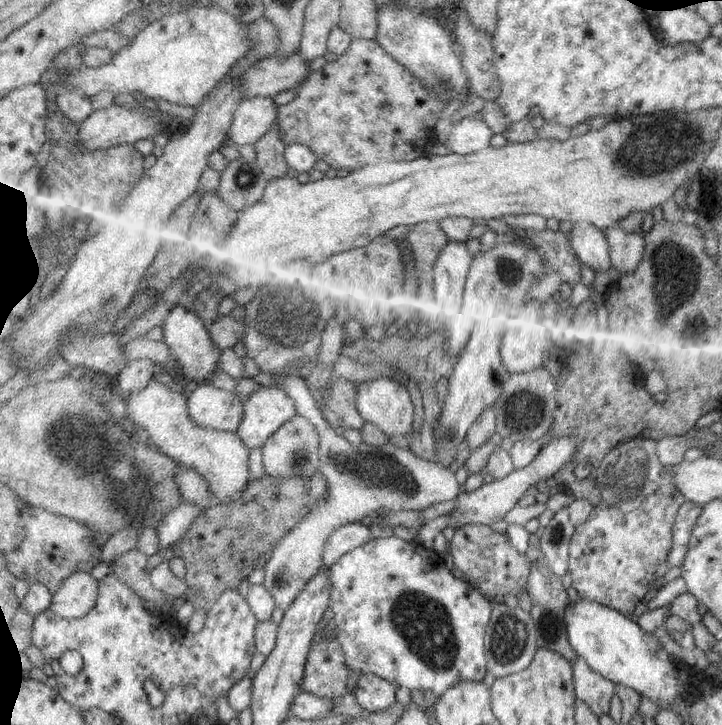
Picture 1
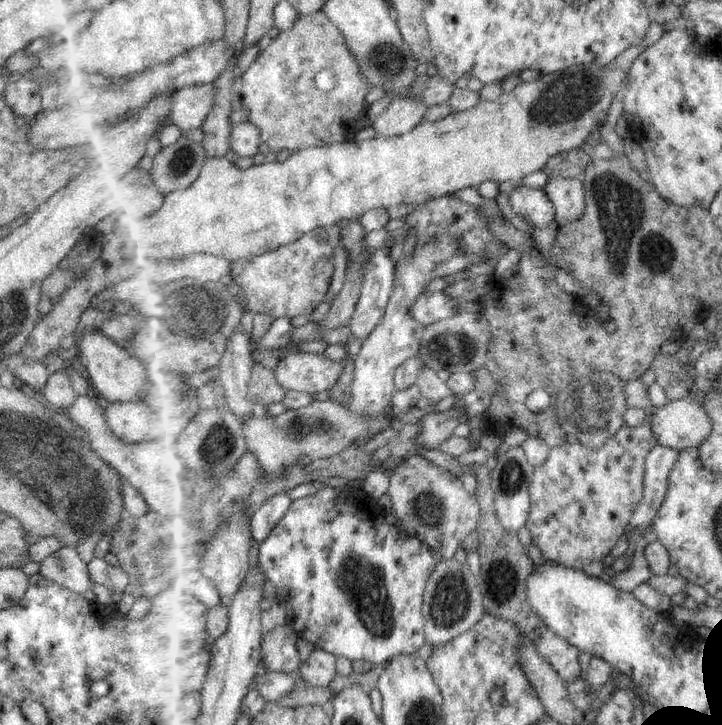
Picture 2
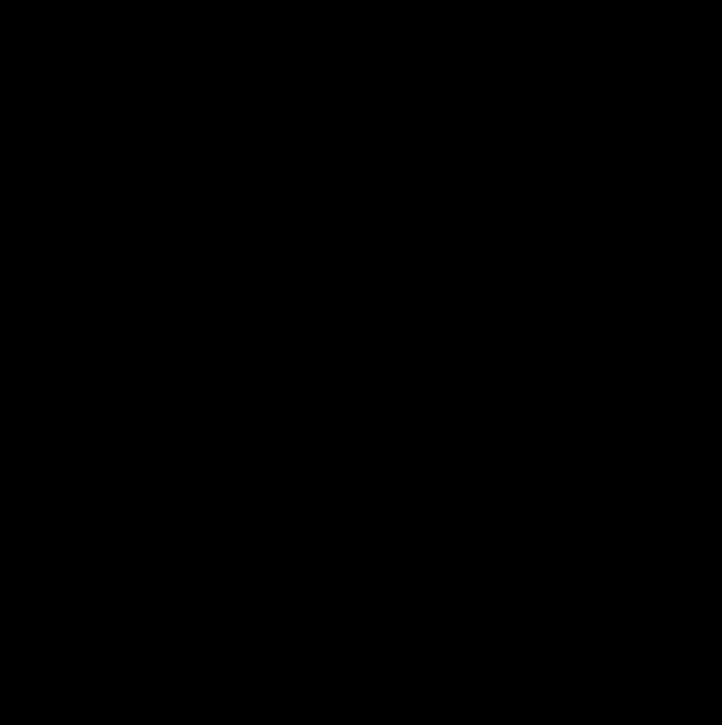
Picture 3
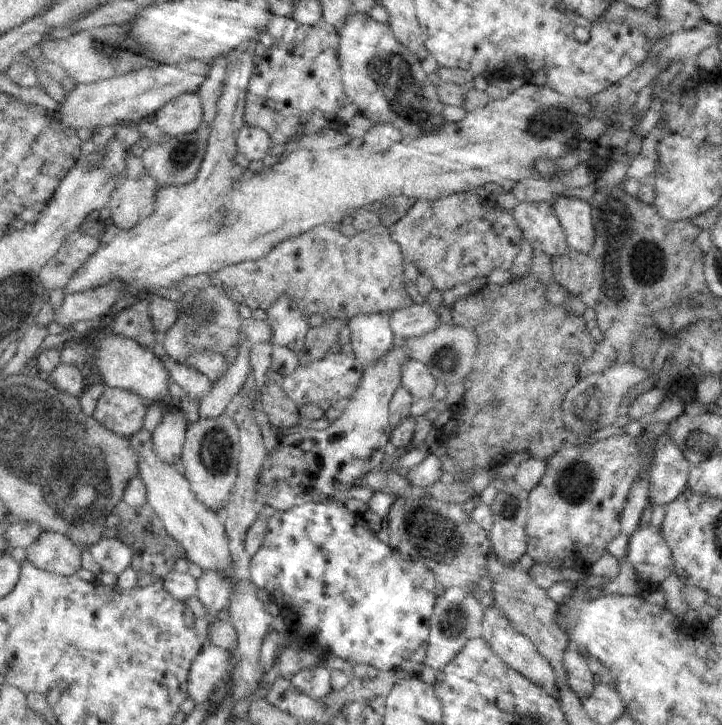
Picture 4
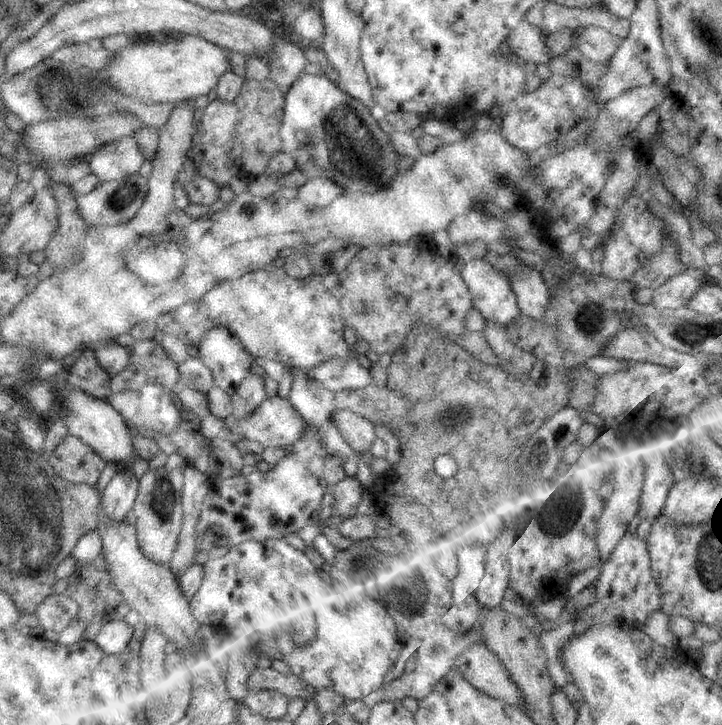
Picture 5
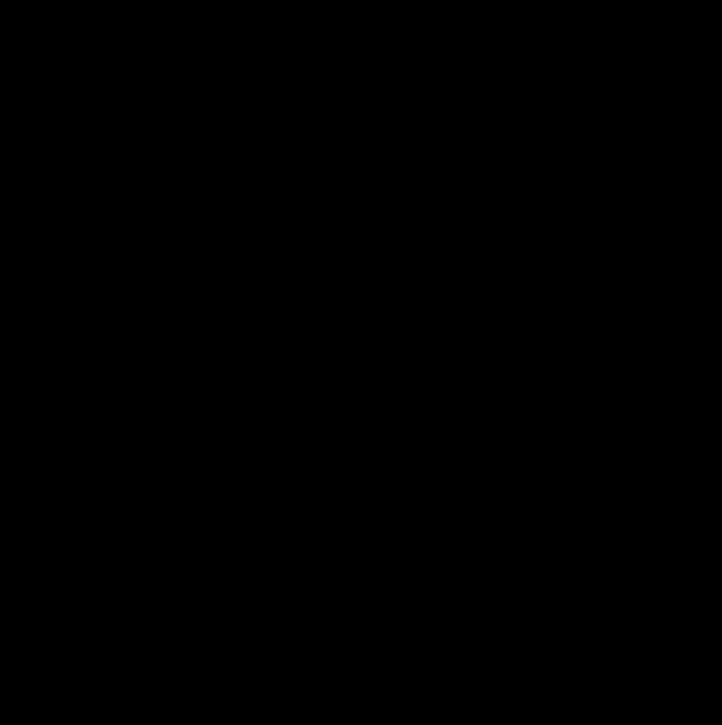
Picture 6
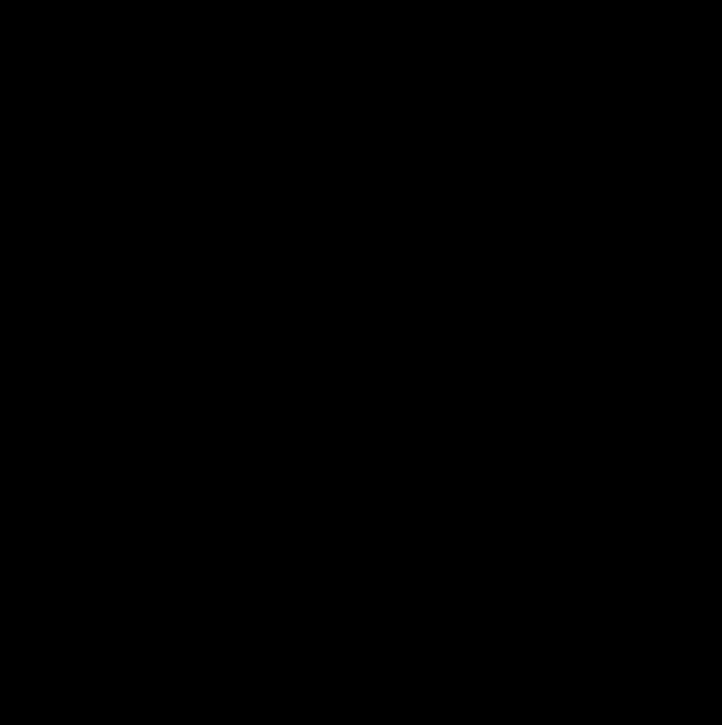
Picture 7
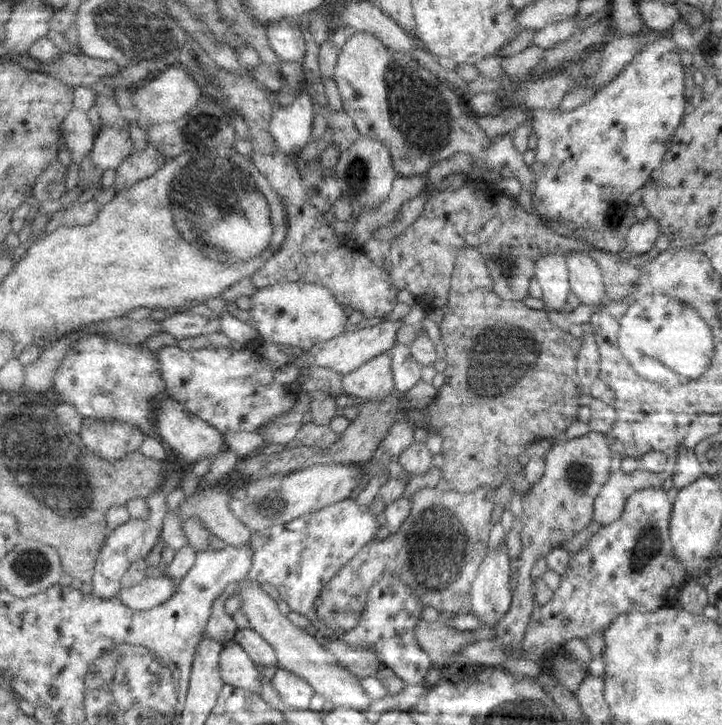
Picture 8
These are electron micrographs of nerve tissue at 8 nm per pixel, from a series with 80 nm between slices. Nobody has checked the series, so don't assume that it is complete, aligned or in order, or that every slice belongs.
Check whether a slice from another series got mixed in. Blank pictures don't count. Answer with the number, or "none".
none

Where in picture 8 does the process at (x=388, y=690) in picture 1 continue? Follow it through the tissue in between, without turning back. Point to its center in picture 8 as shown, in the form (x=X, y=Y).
(x=294, y=691)

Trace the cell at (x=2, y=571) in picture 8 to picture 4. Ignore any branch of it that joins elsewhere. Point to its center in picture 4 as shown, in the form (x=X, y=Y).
(x=55, y=553)

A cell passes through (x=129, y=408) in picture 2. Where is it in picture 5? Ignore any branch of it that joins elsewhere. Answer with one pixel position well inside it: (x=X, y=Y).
(x=78, y=464)

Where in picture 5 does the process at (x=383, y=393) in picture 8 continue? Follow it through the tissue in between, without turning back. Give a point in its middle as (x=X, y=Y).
(x=276, y=425)

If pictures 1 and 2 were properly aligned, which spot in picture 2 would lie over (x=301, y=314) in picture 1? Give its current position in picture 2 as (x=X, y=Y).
(x=209, y=307)

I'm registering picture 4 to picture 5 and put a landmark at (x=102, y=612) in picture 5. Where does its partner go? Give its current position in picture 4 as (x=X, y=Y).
(x=161, y=559)

